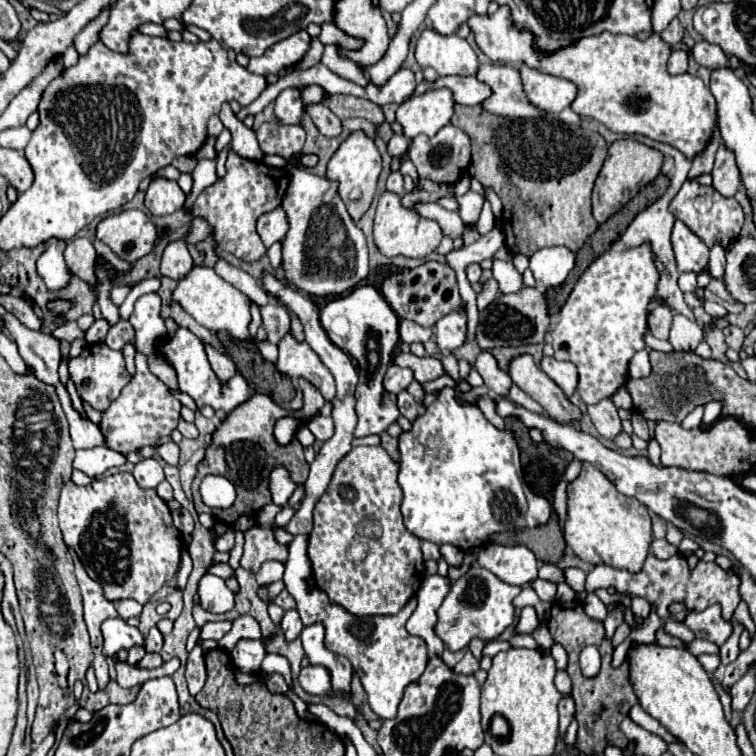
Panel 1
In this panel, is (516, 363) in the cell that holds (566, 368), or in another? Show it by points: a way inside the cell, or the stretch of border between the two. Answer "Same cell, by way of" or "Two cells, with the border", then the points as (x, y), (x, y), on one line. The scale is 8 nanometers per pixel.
Two cells, with the border (539, 364), (540, 369), (569, 398)

